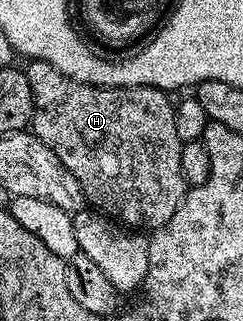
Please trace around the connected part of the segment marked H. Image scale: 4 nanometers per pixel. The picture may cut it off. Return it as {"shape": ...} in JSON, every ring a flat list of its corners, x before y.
{"shape":[[28,61,24,69,32,92,31,133,58,155,65,169,78,179,85,202,113,221,136,231,155,231,172,218,186,192,182,175,182,142,174,124,176,107,163,89,130,87,106,89,103,85,80,85,62,75,50,63]]}

